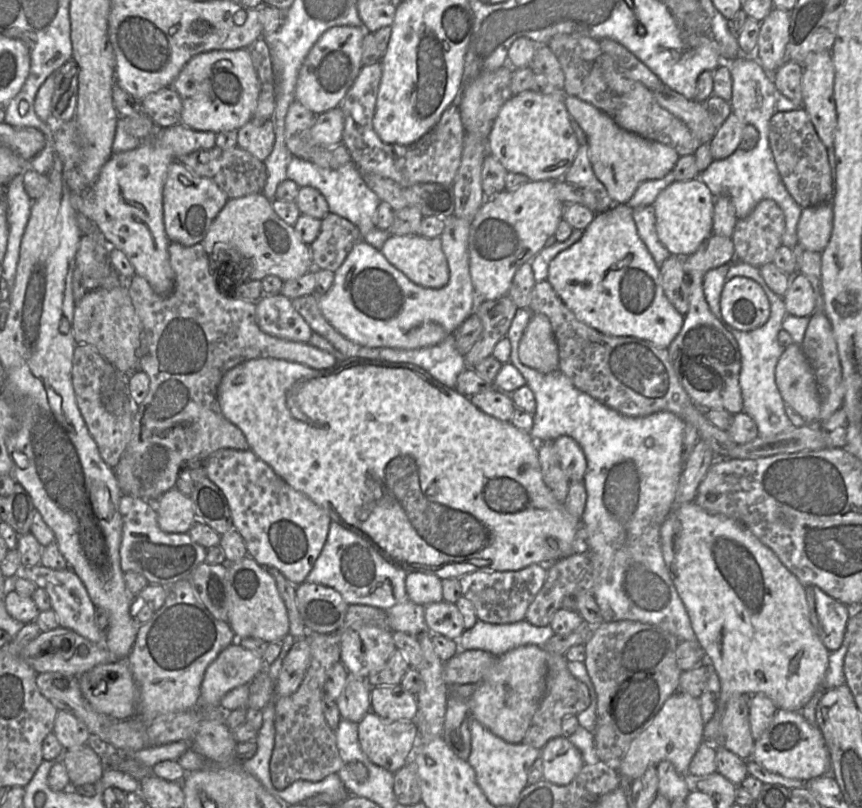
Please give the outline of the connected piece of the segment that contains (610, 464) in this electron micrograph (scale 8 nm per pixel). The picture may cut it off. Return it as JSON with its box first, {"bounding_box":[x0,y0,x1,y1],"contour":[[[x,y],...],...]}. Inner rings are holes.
{"bounding_box":[506,308,696,641],"contour":[[[518,308],[516,310],[515,316],[513,317],[509,330],[506,334],[506,337],[509,339],[511,345],[509,362],[513,364],[521,373],[521,375],[525,378],[526,385],[534,394],[535,412],[533,413],[533,425],[531,430],[529,431],[531,437],[537,442],[545,442],[553,441],[554,439],[563,435],[570,436],[580,445],[585,455],[587,469],[583,478],[583,482],[585,485],[587,498],[584,513],[582,515],[582,549],[588,549],[591,553],[592,563],[594,566],[593,597],[600,608],[604,622],[632,620],[641,623],[652,624],[668,631],[679,641],[696,641],[696,636],[692,629],[689,616],[666,568],[660,546],[660,527],[665,518],[671,512],[671,507],[675,499],[679,479],[684,468],[685,460],[683,459],[683,434],[685,422],[677,415],[668,411],[655,412],[653,414],[642,417],[625,416],[613,409],[608,408],[607,406],[592,398],[590,395],[577,389],[570,381],[570,379],[559,369],[549,373],[541,373],[522,364],[518,356],[518,345],[521,336],[531,318],[531,315],[532,313],[528,308]]]}

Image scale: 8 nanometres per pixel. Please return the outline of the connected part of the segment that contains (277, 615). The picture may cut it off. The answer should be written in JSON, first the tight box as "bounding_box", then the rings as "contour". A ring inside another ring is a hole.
{"bounding_box":[226,556,289,643],"contour":[[[250,556],[226,563],[228,623],[239,638],[261,639],[267,643],[283,640],[289,633],[289,618],[275,579],[268,569]]]}

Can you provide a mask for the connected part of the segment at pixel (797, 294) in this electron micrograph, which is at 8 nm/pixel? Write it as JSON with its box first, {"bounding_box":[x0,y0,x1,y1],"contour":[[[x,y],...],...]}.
{"bounding_box":[783,272,815,316],"contour":[[[800,272],[795,273],[783,296],[787,313],[793,316],[811,316],[815,311],[815,296],[808,279]]]}

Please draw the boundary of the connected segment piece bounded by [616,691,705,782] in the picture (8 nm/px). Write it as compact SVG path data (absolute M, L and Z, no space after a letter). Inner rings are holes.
M678 691L664 703L648 727L630 742L616 763L616 770L632 782L641 777L649 766L657 766L667 760L679 774L688 776L690 763L704 740L704 726L699 698Z

